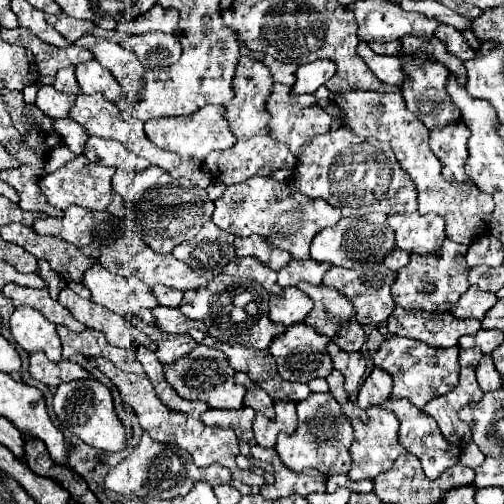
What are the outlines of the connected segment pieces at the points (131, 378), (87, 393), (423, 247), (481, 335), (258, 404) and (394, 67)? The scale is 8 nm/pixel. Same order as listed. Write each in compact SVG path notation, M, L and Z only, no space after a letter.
M104 357L94 359L94 363L120 389L120 395L122 395L124 405L128 405L128 407L134 409L134 413L138 415L140 427L154 441L176 443L180 449L186 449L192 455L194 463L200 465L200 467L206 467L206 465L212 465L212 463L220 463L220 465L224 465L224 467L228 467L232 471L232 479L242 481L246 485L258 485L258 487L262 487L266 483L262 475L256 475L256 473L250 473L250 471L242 471L242 469L236 467L236 455L240 453L240 449L238 449L238 437L234 435L234 431L230 431L228 427L208 427L200 419L194 419L190 415L182 415L178 411L168 409L162 401L158 401L158 397L154 393L154 387L152 387L152 383L150 383L150 379L146 375L126 373L122 369L118 369L114 363L110 363L108 359L104 359Z
M96 379L62 383L54 395L54 411L62 427L68 429L72 435L80 437L86 445L92 445L108 453L118 453L128 447L128 431L114 411L110 389Z
M390 215L390 227L396 233L396 247L408 253L420 255L434 255L440 251L446 233L444 233L444 219L440 215Z
M480 329L476 335L464 335L462 339L458 339L458 347L460 349L468 349L468 347L478 347L482 353L490 355L498 345L502 345L502 331L492 329L492 331L484 331Z
M236 373L234 375L234 383L242 385L246 389L246 397L244 397L244 405L246 407L252 407L254 411L264 413L268 419L274 419L274 407L272 407L274 401L264 389L254 385L252 379L246 373Z
M364 41L358 45L358 55L366 61L366 65L374 71L374 75L392 87L402 87L402 79L406 79L406 75L402 75L402 61L398 55L376 55Z

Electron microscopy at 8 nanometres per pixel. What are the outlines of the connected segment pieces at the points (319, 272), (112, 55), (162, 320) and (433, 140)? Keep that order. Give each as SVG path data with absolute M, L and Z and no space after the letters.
M312 259L306 261L290 261L284 269L278 271L278 285L298 285L300 281L308 281L312 285L320 285L324 273L330 269L330 263L318 263Z
M84 35L76 43L80 47L86 47L88 51L92 51L94 59L116 77L116 81L122 85L122 93L124 93L124 99L118 101L116 105L120 109L128 109L130 101L140 97L142 75L146 71L142 67L142 63L138 61L138 57L134 55L134 51L130 51L118 43L98 39L94 35Z
M156 307L154 309L154 317L156 317L156 323L162 331L166 333L188 333L190 329L195 328L207 333L208 330L202 321L196 321L186 319L180 309L170 309L170 307Z
M452 123L440 131L430 133L430 149L442 163L442 177L448 181L466 181L464 163L468 155L468 127L460 123Z

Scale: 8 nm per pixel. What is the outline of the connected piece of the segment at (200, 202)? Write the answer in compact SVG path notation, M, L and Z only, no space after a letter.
M148 167L140 173L116 171L112 177L112 189L122 195L126 207L136 213L138 221L128 221L130 231L156 253L170 253L176 245L194 239L214 211L214 203L208 201L204 189L192 185L190 179L184 177L172 179L160 167Z

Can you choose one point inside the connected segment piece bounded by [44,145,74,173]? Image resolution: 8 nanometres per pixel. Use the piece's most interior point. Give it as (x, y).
(59, 156)

